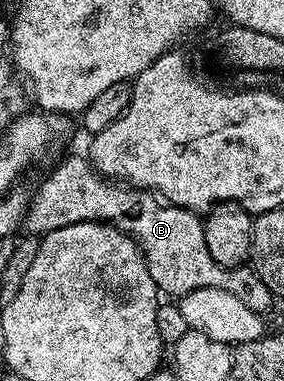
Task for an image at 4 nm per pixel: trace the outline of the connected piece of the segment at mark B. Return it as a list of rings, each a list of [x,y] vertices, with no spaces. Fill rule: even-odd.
[[[85,156],[66,157],[39,183],[34,197],[32,193],[26,206],[26,217],[22,220],[22,229],[30,235],[45,235],[81,221],[104,221],[127,233],[142,250],[142,257],[158,290],[163,294],[171,293],[174,296],[171,298],[180,299],[185,293],[204,287],[220,289],[231,284],[231,270],[223,269],[212,259],[212,255],[208,255],[208,243],[204,243],[203,218],[199,214],[163,203],[149,189],[137,189],[134,185],[103,177]]]

